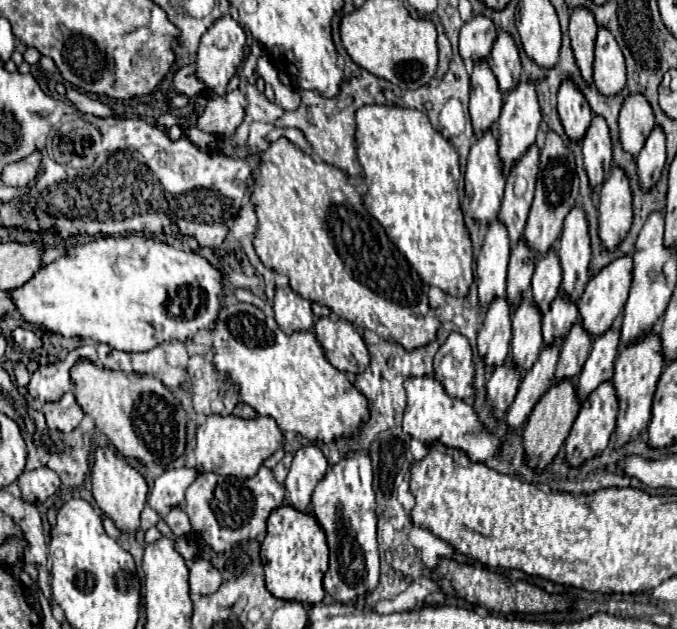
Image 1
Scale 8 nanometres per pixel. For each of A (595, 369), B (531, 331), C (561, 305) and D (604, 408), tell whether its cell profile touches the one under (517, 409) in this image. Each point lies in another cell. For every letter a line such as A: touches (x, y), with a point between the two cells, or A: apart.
A: apart
B: touches (536, 360)
C: touches (554, 340)
D: apart

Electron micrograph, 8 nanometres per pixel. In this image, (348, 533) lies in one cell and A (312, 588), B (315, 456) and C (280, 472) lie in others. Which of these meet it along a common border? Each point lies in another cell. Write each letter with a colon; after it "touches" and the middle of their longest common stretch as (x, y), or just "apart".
A: touches (327, 546)
B: touches (315, 488)
C: apart

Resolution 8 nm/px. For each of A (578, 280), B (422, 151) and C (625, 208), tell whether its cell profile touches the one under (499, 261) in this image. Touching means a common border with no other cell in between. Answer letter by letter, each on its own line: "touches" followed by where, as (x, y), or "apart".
A: apart
B: touches (473, 269)
C: apart

